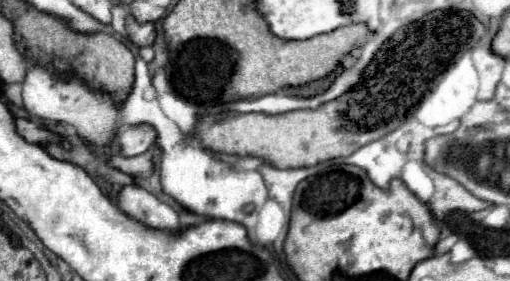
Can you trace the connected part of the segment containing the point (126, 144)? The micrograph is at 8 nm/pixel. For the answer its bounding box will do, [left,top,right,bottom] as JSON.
[117,124,157,156]

